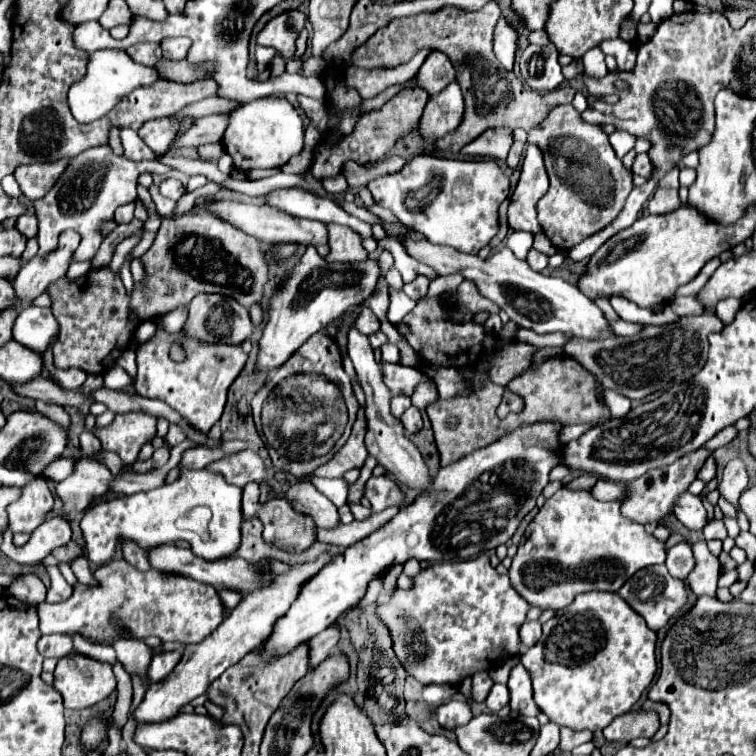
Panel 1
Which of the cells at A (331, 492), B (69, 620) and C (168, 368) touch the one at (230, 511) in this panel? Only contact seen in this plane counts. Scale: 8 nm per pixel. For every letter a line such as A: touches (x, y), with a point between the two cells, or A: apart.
A: apart
B: touches (104, 563)
C: apart

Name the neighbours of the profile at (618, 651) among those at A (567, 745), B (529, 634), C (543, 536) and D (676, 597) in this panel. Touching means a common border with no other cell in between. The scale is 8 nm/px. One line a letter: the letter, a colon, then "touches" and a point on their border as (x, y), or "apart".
A: touches (576, 730)
B: touches (537, 641)
C: touches (586, 592)
D: touches (635, 612)

